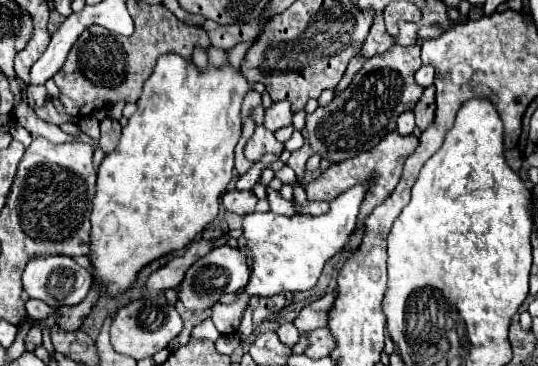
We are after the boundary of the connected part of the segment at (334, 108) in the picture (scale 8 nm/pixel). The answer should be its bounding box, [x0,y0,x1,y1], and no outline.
[288,45,424,181]

